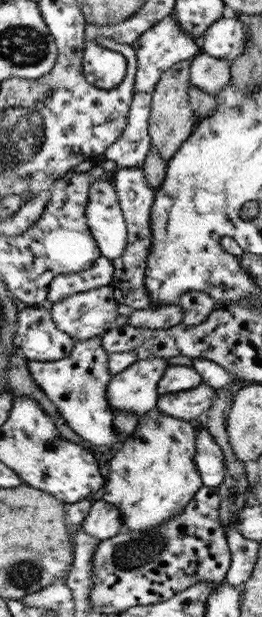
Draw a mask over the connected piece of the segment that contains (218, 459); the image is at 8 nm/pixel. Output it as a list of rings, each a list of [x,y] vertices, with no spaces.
[[[203,426],[197,433],[196,466],[204,486],[218,488],[224,482],[226,466],[222,448]]]

